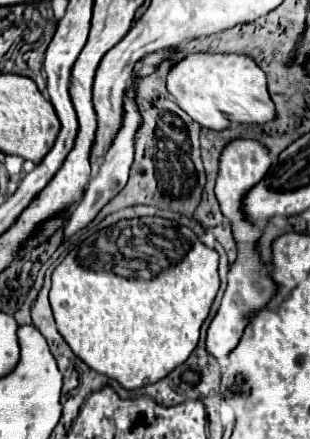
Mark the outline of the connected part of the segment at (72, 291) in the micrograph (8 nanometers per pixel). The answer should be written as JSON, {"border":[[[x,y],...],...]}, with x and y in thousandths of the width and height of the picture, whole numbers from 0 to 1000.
{"border":[[[442,494],[442,499],[390,499],[358,517],[339,517],[300,535],[287,535],[261,558],[248,558],[235,572],[216,576],[216,585],[177,608],[171,617],[171,654],[158,667],[158,686],[171,699],[171,718],[184,731],[184,749],[203,763],[203,772],[223,781],[223,790],[235,795],[235,804],[274,822],[281,831],[294,831],[306,845],[377,863],[403,886],[442,886],[481,872],[506,872],[513,863],[539,859],[577,827],[597,827],[603,813],[623,804],[623,795],[642,781],[642,754],[655,731],[674,722],[681,708],[681,690],[706,663],[706,581],[694,567],[661,563],[642,540],[597,513],[571,508],[571,503],[545,503],[545,499],[519,499],[519,494]]]}

